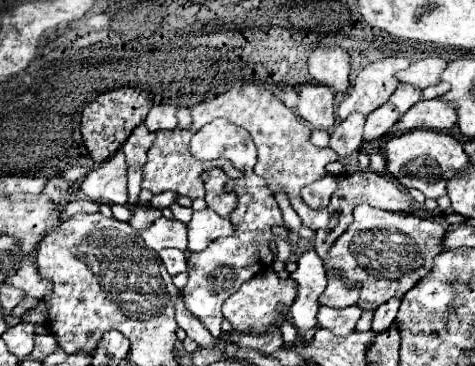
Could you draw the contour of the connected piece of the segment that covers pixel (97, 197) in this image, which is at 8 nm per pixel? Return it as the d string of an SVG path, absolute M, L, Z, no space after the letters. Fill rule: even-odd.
M119 150L111 160L93 170L79 190L91 202L99 204L127 204L127 162Z

